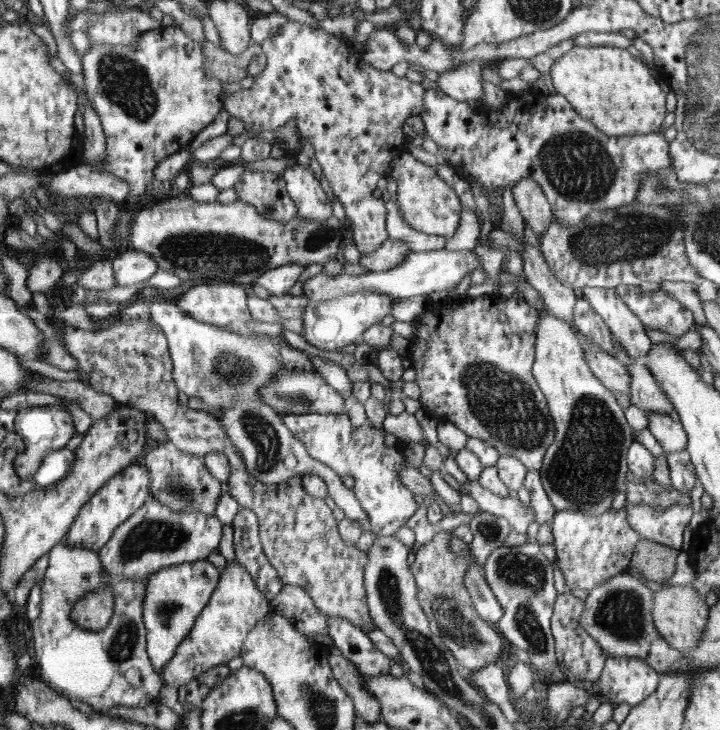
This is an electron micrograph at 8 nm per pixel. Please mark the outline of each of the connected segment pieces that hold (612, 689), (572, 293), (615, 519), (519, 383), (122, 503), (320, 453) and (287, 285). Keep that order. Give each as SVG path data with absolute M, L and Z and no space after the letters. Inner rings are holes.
M608 656L598 684L602 700L638 707L658 690L660 673L636 656Z
M525 242L525 252L521 254L524 260L524 273L527 282L538 291L544 300L547 310L558 316L560 320L568 320L575 324L572 317L577 293L574 289L565 287L549 270L549 265L539 250Z
M624 506L616 514L606 512L595 516L579 511L558 511L552 517L550 528L554 536L554 548L558 568L564 574L567 588L591 591L600 583L628 570L636 543L641 535L628 524Z
M518 290L508 298L496 292L478 298L465 296L457 308L448 308L444 302L414 318L411 322L414 335L410 339L410 349L413 350L407 355L416 371L419 402L426 412L438 421L452 422L467 437L484 440L500 454L517 458L528 471L540 470L556 436L555 420L547 398L534 378L539 320L539 312L527 304Z
M132 462L124 471L119 472L112 479L107 479L102 489L92 495L91 500L83 505L78 518L72 523L67 538L63 544L66 548L84 548L84 550L99 551L106 546L111 536L118 530L120 524L131 518L148 502L151 494L151 474L147 468Z
M290 414L284 415L283 422L288 430L298 438L306 447L314 459L330 465L340 478L350 475L355 478L352 491L359 498L362 509L368 513L371 530L378 536L390 536L396 533L400 527L406 524L406 521L418 510L419 505L414 499L414 493L410 492L402 482L400 482L400 469L408 466L406 456L402 454L403 446L385 446L385 430L382 428L372 428L368 422L360 428L356 428L348 418L348 414Z
M295 263L284 264L283 267L264 272L257 284L267 290L269 295L278 297L289 295L289 291L299 282L305 268L305 266Z

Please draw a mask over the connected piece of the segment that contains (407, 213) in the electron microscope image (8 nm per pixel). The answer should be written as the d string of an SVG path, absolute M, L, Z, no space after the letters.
M404 152L394 160L390 174L397 182L396 200L400 204L403 222L430 236L452 238L462 221L462 203L456 192L439 176L437 166L422 164L414 154Z

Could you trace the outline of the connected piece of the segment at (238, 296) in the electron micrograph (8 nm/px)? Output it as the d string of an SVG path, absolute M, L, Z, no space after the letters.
M199 285L180 296L176 304L204 324L225 326L250 322L247 306L248 288L240 285Z

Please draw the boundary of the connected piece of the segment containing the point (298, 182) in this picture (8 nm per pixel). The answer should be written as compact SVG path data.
M296 163L286 168L282 175L287 191L299 208L298 219L326 221L333 216L332 202L312 170Z

